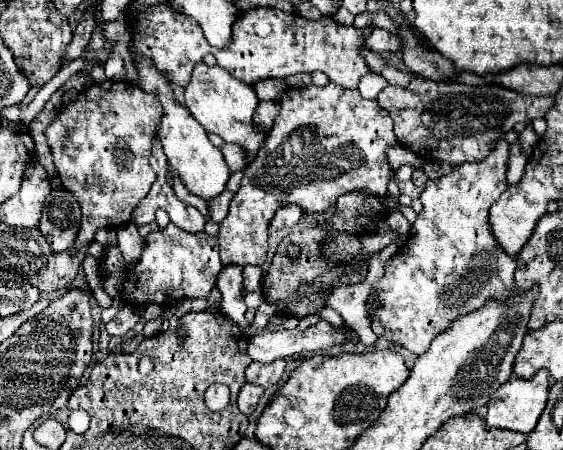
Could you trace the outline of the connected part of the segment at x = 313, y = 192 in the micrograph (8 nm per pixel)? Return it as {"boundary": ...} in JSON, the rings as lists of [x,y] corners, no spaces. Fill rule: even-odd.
{"boundary":[[[333,81],[325,87],[309,85],[301,89],[287,89],[279,95],[279,99],[281,113],[257,157],[247,165],[241,189],[229,205],[229,215],[219,225],[217,241],[223,265],[263,265],[267,261],[267,227],[281,205],[297,203],[303,211],[315,213],[333,207],[337,197],[351,193],[353,189],[365,189],[365,193],[375,197],[385,197],[387,193],[387,183],[391,179],[387,149],[397,145],[393,119],[387,109],[381,109],[377,101],[363,99],[359,91],[333,85]]]}

